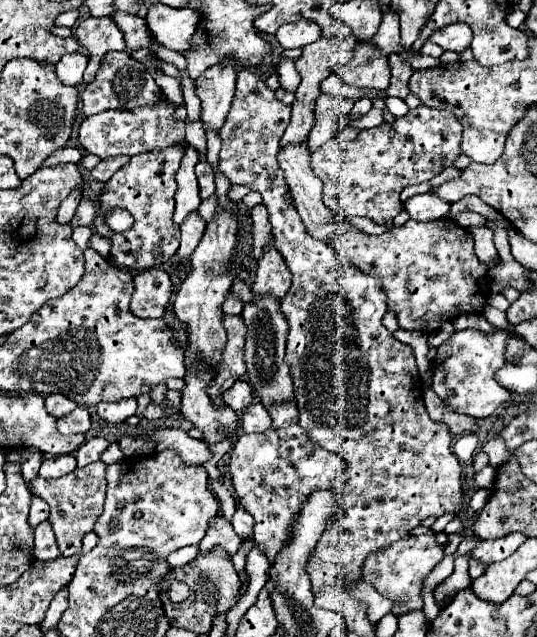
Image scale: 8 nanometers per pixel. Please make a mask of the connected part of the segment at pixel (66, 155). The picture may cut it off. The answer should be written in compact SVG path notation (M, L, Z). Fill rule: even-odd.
M65 147L61 151L55 151L53 155L49 155L49 159L45 159L45 163L41 167L55 167L59 163L79 163L81 161L81 151L75 147Z

